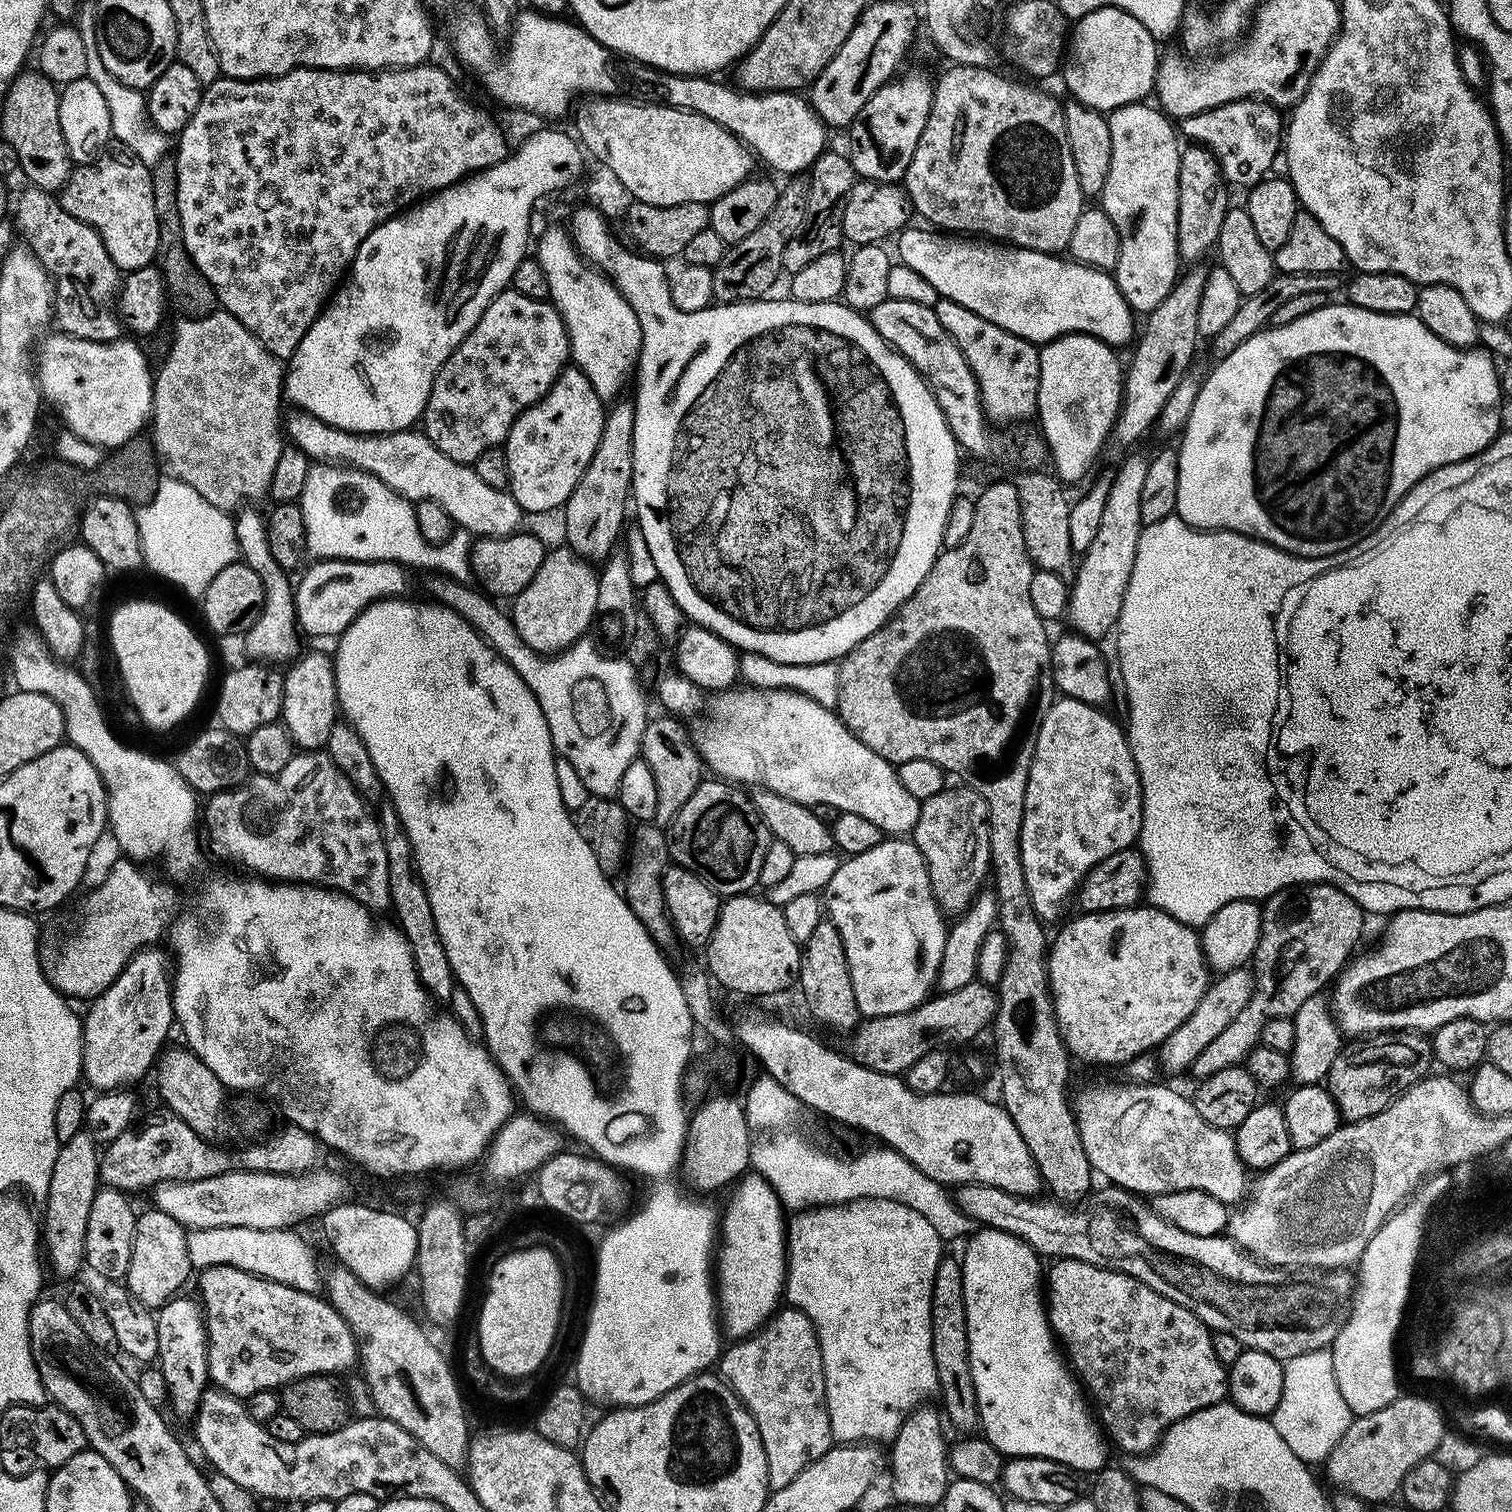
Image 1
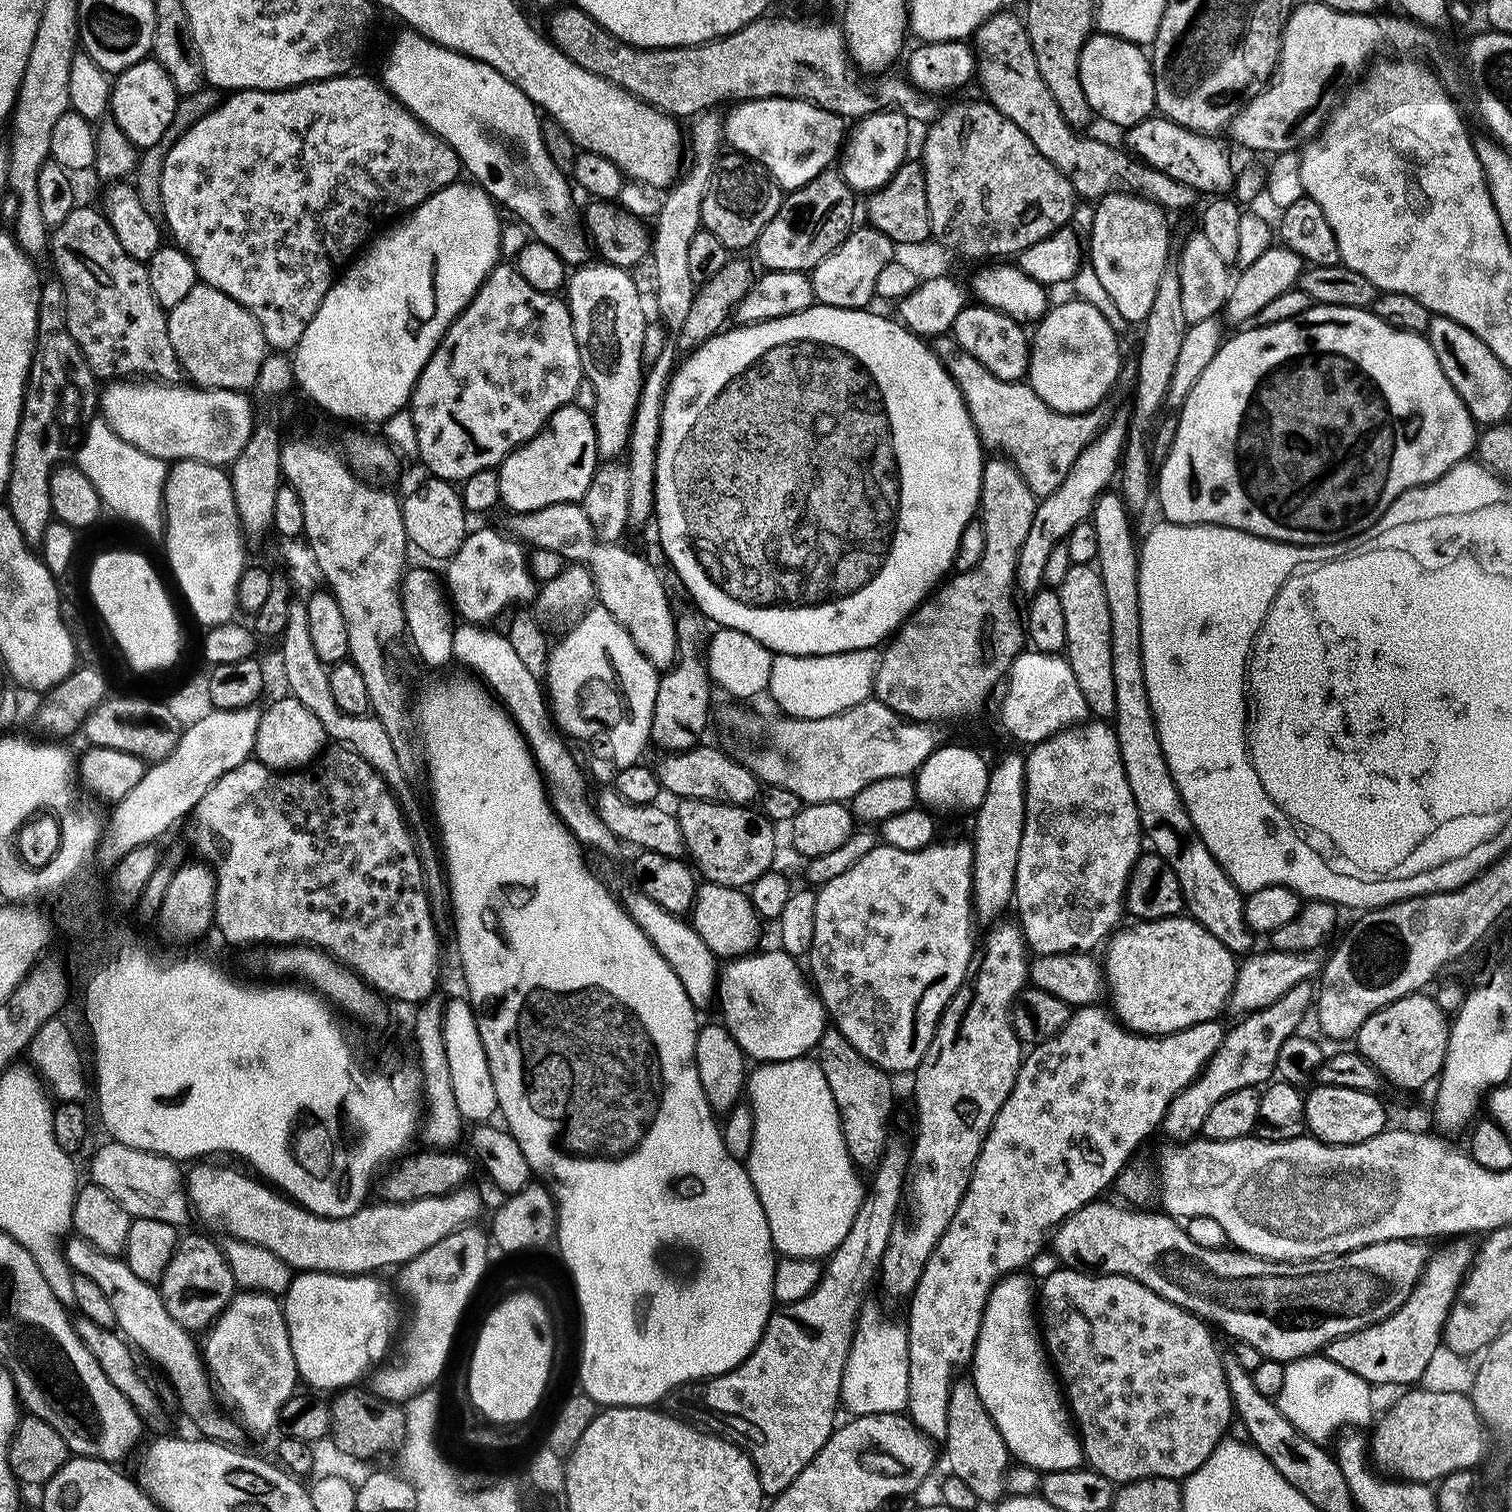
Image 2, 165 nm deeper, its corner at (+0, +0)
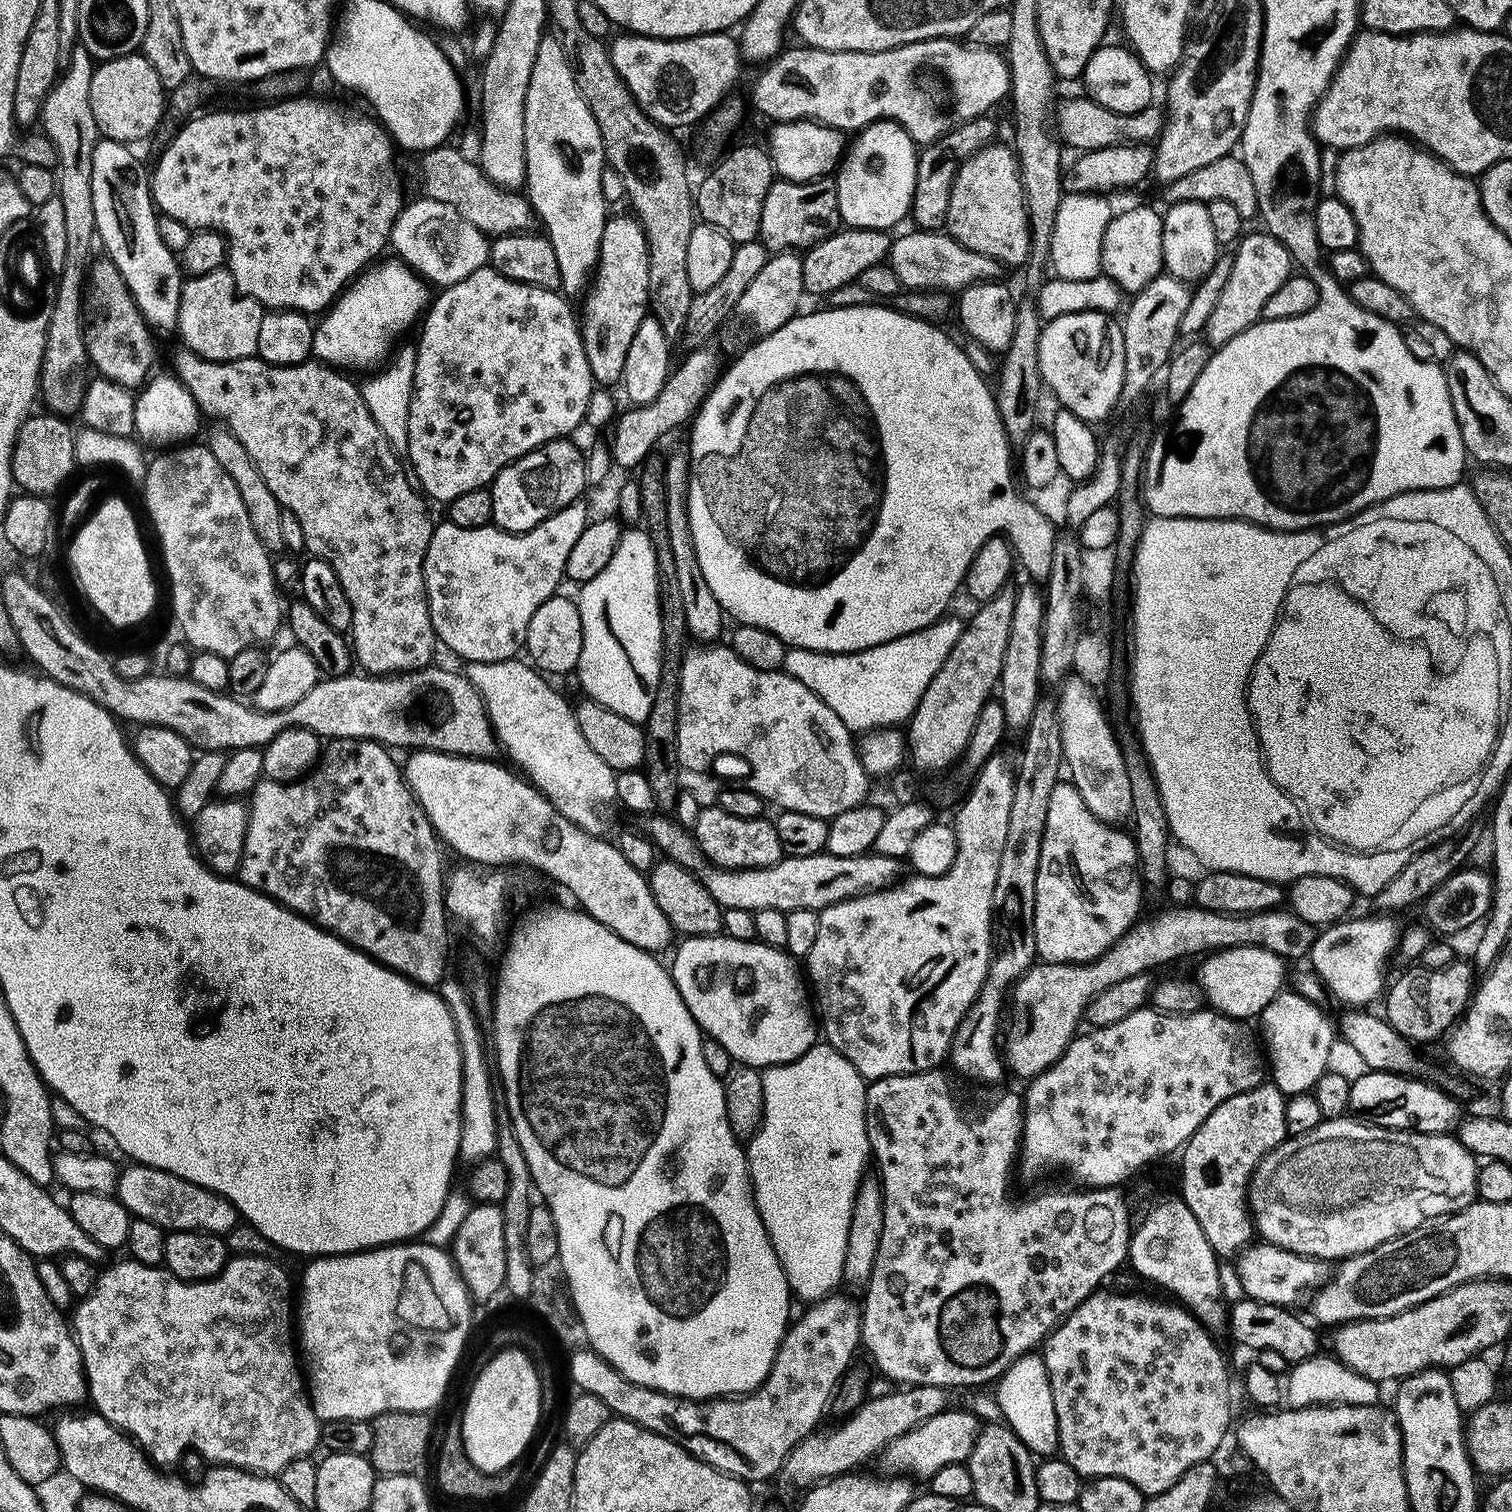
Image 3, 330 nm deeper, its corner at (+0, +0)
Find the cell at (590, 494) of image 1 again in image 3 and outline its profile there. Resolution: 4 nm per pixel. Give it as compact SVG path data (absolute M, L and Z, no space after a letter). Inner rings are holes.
M609 215L602 230L602 246L600 247L600 261L596 264L596 271L587 289L588 305L582 312L582 323L580 324L580 335L584 341L586 350L586 362L592 371L593 381L600 386L619 385L623 374L623 366L626 361L626 352L637 333L639 323L644 316L649 315L648 303L648 242L644 235L643 226L635 215L616 216Z

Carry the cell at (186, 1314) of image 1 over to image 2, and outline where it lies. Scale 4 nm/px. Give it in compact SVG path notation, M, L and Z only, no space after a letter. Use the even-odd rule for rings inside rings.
M192 1232L177 1239L176 1249L166 1270L160 1275L158 1287L170 1318L177 1320L183 1328L204 1330L224 1311L234 1295L237 1282L228 1265L225 1249L220 1244L216 1245L210 1237Z

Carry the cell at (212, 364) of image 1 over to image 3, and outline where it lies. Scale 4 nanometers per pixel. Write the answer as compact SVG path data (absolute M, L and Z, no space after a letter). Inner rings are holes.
M221 270L183 281L176 327L184 339L183 347L197 352L203 360L241 360L257 355L258 332L265 313L257 300L241 296L234 278Z

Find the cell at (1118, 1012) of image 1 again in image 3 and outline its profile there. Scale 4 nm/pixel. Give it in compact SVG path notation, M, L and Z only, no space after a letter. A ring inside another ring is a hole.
M1242 944L1231 948L1222 948L1205 955L1196 972L1195 983L1215 1011L1223 1016L1245 1022L1259 1017L1260 1011L1280 995L1284 984L1284 964L1281 957L1275 956L1265 948L1255 948L1253 944Z

